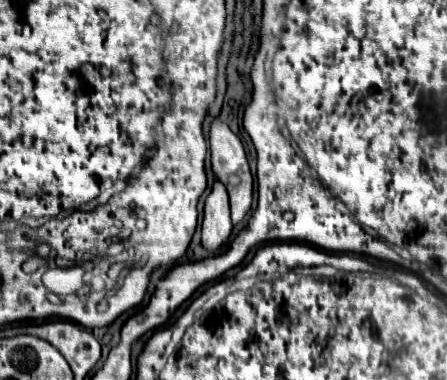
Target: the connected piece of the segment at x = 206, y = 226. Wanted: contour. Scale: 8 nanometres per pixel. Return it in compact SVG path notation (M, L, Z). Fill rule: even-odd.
M214 179L212 191L204 201L204 219L202 219L202 245L208 251L216 251L232 231L230 205L226 187Z

